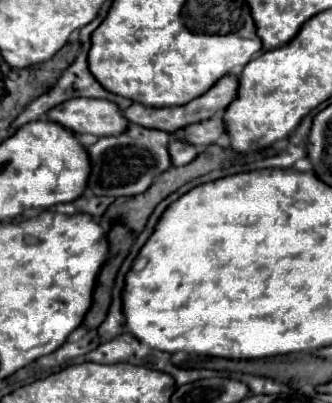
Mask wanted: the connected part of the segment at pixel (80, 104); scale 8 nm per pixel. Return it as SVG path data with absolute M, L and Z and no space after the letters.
M72 98L48 112L50 120L78 132L78 134L96 134L112 136L126 132L128 124L122 120L122 110L108 100L96 98Z

